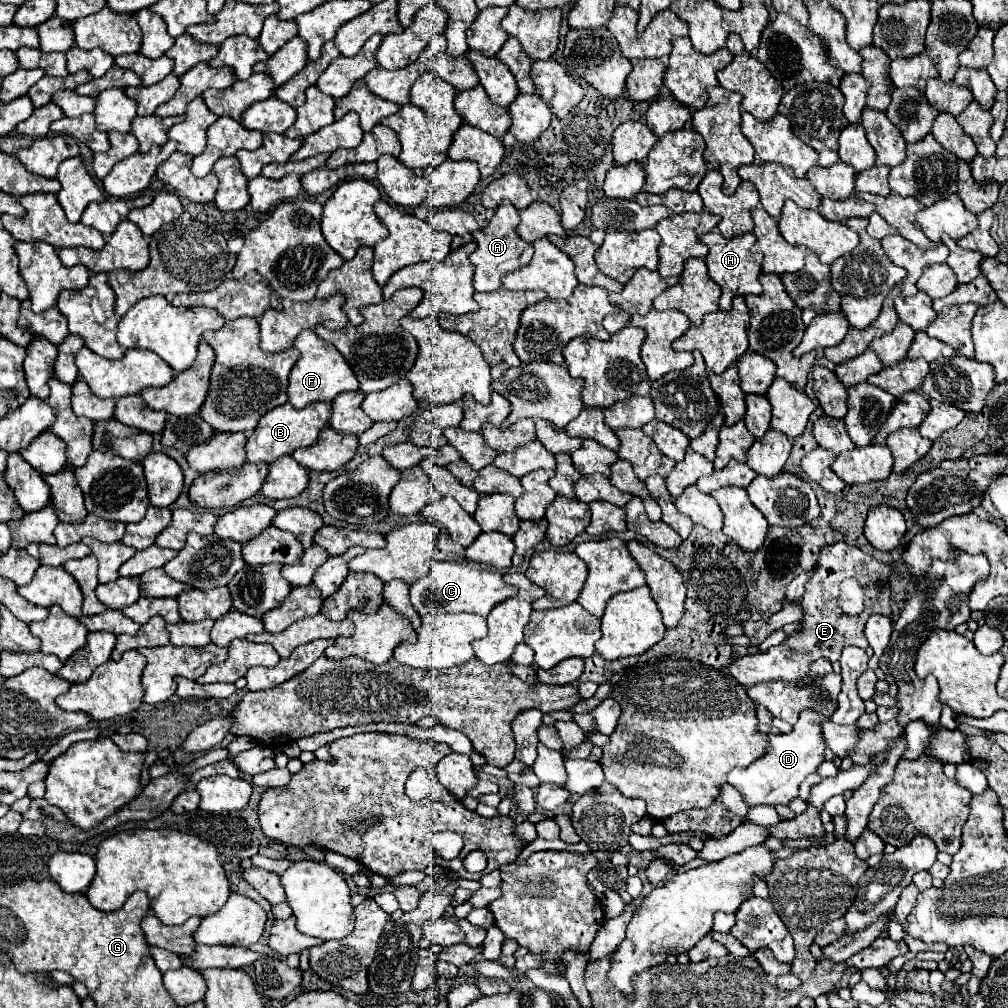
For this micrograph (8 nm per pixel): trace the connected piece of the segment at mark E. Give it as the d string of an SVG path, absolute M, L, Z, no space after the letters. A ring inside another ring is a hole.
M835 542L831 546L825 546L819 552L819 560L815 564L813 576L805 584L805 594L801 598L803 616L799 620L801 630L787 636L785 642L769 648L765 654L735 656L735 662L729 668L731 674L743 686L753 686L753 684L767 682L767 680L793 682L797 678L803 678L809 672L809 666L819 658L837 662L845 646L867 648L867 638L865 638L863 628L869 616L891 614L891 588L881 588L881 586L887 586L889 576L891 576L891 568L887 564L875 560L873 556L861 552L855 546L849 546L845 542ZM845 578L855 578L859 586L865 590L865 610L857 616L845 614L839 608L839 586Z

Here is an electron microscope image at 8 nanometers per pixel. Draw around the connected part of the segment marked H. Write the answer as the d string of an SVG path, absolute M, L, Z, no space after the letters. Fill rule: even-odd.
M707 232L699 240L705 246L709 246L709 254L707 254L705 262L707 262L709 276L721 286L721 292L723 292L721 300L719 300L721 310L729 310L731 308L731 300L735 296L747 296L747 294L759 294L759 292L763 292L759 280L757 280L759 274L761 274L763 254L761 252L751 252L751 248L755 244L755 236L753 234L723 238L719 232Z

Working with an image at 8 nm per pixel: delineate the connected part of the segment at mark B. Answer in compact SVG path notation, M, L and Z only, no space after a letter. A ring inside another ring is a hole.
M289 402L279 408L273 408L265 416L261 416L255 432L247 440L247 462L265 462L273 464L283 454L293 454L297 448L313 446L319 440L319 432L329 426L331 418L331 404L327 402L313 402L303 410L295 410Z

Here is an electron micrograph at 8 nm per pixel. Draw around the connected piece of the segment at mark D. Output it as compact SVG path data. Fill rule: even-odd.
M805 708L799 714L799 720L795 722L793 730L789 734L779 734L779 736L769 736L767 742L767 756L755 760L751 766L743 768L733 768L729 772L729 784L737 788L751 806L759 804L787 804L793 800L799 792L799 784L817 770L817 766L825 760L825 750L827 744L823 740L821 724L829 722L831 716L823 716L821 712L815 712L813 708Z

